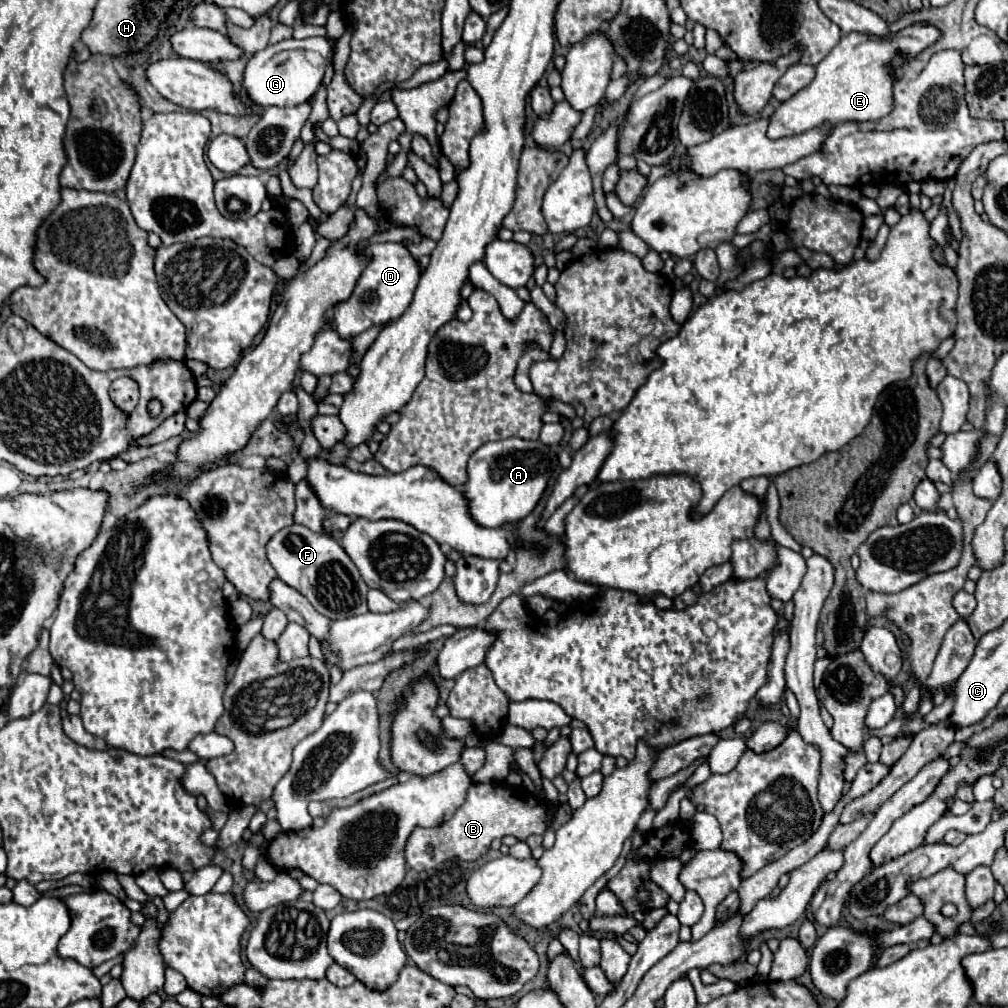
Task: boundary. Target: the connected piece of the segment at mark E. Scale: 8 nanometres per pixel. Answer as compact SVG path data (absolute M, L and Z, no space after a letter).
M909 26L897 34L891 34L889 38L845 34L831 50L831 54L827 54L821 64L815 66L815 78L811 84L775 108L775 112L769 116L767 136L771 140L779 140L819 126L837 126L843 122L875 122L887 116L893 108L891 60L895 58L895 52L901 50L905 58L917 56L939 36L941 32L935 26Z

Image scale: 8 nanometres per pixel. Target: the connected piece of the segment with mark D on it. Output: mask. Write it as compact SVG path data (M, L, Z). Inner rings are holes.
M397 242L367 244L359 248L357 254L367 258L367 266L361 272L353 294L347 300L337 302L333 306L335 330L339 332L341 338L347 338L347 340L365 332L371 326L385 324L385 322L399 318L411 304L415 286L421 276L417 260L409 254L409 250L403 244L397 244Z

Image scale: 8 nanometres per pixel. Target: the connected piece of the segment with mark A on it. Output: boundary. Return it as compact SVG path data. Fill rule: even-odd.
M507 438L483 444L475 454L471 454L467 464L467 482L463 484L463 496L471 518L483 528L517 524L535 508L555 468L557 456L539 440Z

